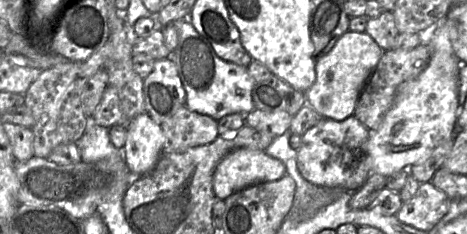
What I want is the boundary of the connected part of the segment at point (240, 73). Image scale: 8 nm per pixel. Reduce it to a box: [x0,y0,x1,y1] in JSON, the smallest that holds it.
[168,16,256,120]

